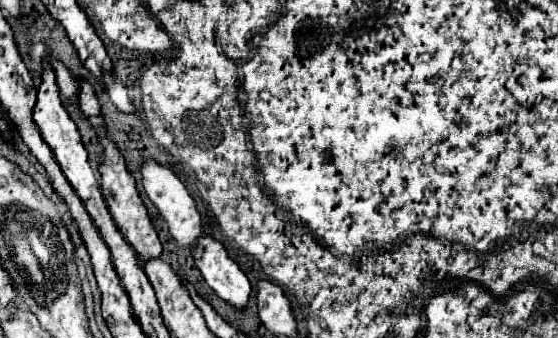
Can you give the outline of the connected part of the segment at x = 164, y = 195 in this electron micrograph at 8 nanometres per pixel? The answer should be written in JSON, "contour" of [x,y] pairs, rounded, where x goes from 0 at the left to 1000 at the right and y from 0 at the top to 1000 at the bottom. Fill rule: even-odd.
{"contour":[[[260,473],[256,491],[253,491],[253,515],[256,515],[256,550],[260,550],[260,568],[267,580],[267,592],[281,609],[285,633],[296,645],[296,657],[303,663],[303,686],[306,698],[328,722],[328,728],[339,728],[342,716],[349,716],[360,692],[360,645],[357,645],[357,627],[349,615],[349,598],[346,586],[339,580],[335,556],[328,550],[328,538],[296,491],[281,485],[278,473]]]}

